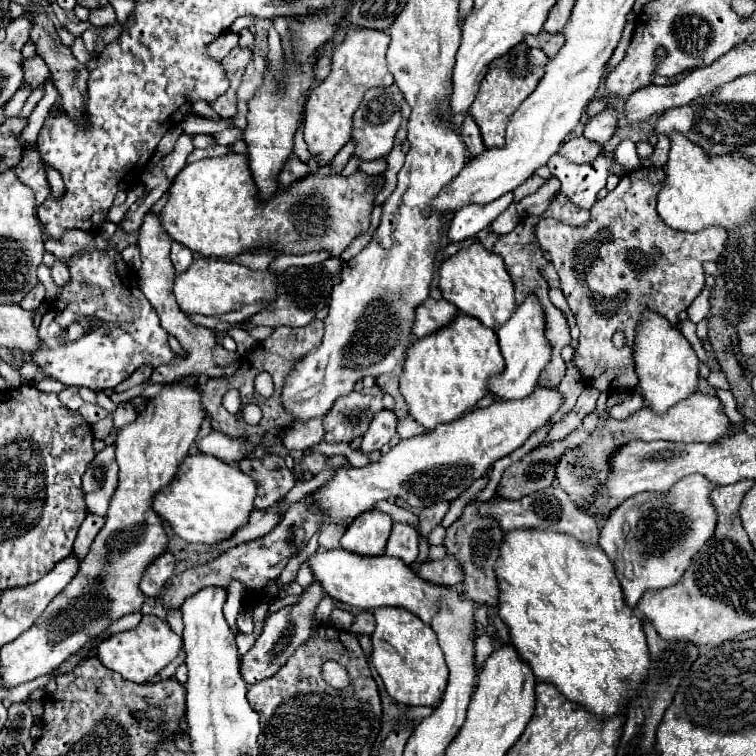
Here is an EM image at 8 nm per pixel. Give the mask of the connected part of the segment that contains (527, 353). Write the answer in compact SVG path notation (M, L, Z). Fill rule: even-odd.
M530 294L524 300L524 304L516 308L512 318L500 326L498 340L500 340L500 350L506 364L500 374L494 374L492 378L488 378L488 394L496 396L496 402L522 400L536 390L538 376L542 368L550 362L550 344L544 336L544 312L536 296Z

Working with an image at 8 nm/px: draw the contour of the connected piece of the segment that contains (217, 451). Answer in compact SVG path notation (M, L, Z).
M212 430L208 436L196 442L196 448L202 454L216 456L222 462L240 462L242 458L248 458L254 452L254 446L248 444L248 440L242 438L230 438L222 432Z

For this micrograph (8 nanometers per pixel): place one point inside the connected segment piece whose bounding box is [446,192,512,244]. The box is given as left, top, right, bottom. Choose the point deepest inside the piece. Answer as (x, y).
(471, 219)

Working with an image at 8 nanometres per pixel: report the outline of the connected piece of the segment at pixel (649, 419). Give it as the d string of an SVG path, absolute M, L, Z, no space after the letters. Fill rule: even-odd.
M694 392L688 396L688 400L682 400L680 404L674 404L664 416L656 416L648 406L644 406L640 412L628 416L626 420L614 420L614 418L598 418L596 430L590 432L590 436L578 444L576 448L568 448L564 456L556 462L556 484L568 492L572 504L582 512L580 502L584 496L592 496L596 492L596 484L604 480L604 472L608 472L608 460L616 454L616 448L622 448L624 444L632 440L670 440L670 442L716 442L728 434L730 420L724 414L724 408L716 396Z

